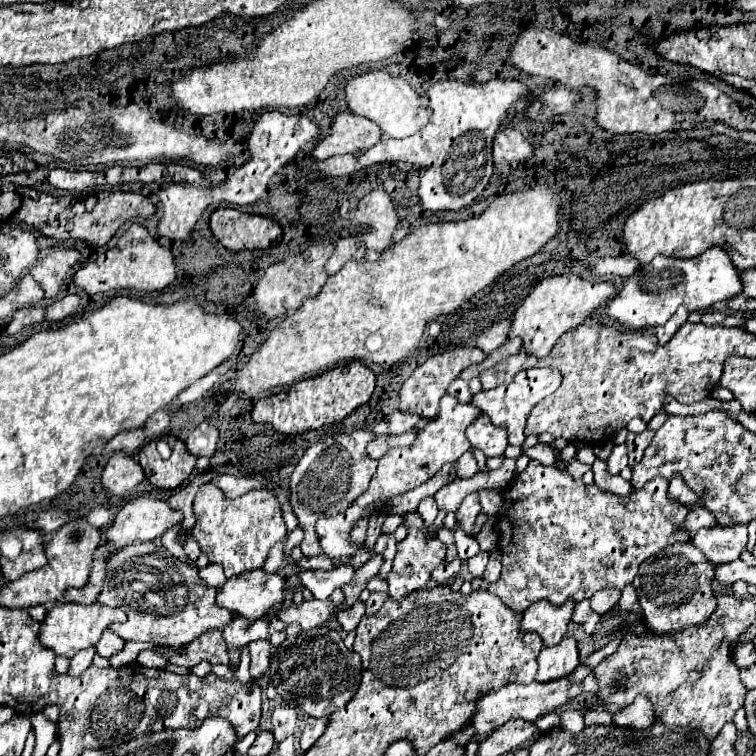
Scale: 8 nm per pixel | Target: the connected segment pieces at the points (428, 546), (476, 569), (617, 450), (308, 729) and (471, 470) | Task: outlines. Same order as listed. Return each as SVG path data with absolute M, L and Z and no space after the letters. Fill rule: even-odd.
M409 529L407 537L397 543L393 569L387 575L393 599L423 589L431 579L431 571L445 559L445 545L437 537L429 537L423 529Z
M477 553L475 557L471 557L467 561L467 567L469 567L469 571L471 571L473 577L481 577L483 575L483 571L485 571L485 559L487 559L487 553Z
M615 445L611 457L607 459L607 465L613 475L619 475L619 471L627 467L627 445Z
M309 717L305 727L303 727L303 733L301 733L301 739L299 739L299 749L305 753L325 731L327 727L327 719L325 717L319 717L319 719L313 719Z
M471 451L463 453L459 457L459 461L455 463L455 469L457 469L457 477L473 477L475 475L475 457Z

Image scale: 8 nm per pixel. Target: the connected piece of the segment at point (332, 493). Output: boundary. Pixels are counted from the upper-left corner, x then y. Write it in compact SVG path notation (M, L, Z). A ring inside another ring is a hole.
M373 431L337 433L337 435L321 437L305 449L301 461L297 463L297 467L291 473L291 483L289 483L289 487L291 487L289 503L293 507L293 513L299 519L301 529L305 531L305 537L301 541L303 555L307 555L307 557L323 555L319 539L315 535L317 519L327 517L327 515L337 515L339 511L343 511L345 507L349 507L353 503L357 493L363 493L367 489L369 479L377 469L377 461L373 461L367 455L365 447L375 437L377 435ZM343 501L347 501L347 505L343 505Z

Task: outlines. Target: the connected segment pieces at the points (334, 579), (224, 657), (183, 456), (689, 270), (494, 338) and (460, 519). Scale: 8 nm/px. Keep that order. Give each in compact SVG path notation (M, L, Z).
M349 565L335 567L331 571L299 571L299 583L301 587L309 589L315 599L327 599L337 587L343 587L347 581L351 581L355 569Z
M211 629L203 635L199 635L195 641L185 645L181 651L169 651L161 645L153 647L153 651L163 655L169 663L183 665L183 667L193 667L201 661L229 665L229 651L227 651L227 645L221 637L221 629Z
M169 439L169 445L173 449L169 459L161 459L161 455L155 449L157 441L147 443L139 453L139 465L145 471L145 477L161 489L177 489L183 485L183 481L191 475L195 469L197 457L191 455L183 441Z
M711 247L705 253L691 257L691 259L671 259L671 257L655 257L655 261L641 265L639 273L635 271L635 275L623 279L623 283L617 289L617 295L607 303L605 313L615 319L623 329L629 331L639 331L645 327L655 327L655 325L665 325L669 321L669 317L677 311L679 305L685 305L689 311L707 311L709 307L713 307L715 303L723 303L735 295L739 295L743 289L741 279L739 279L739 271L733 267L729 255L725 253L725 249L719 247Z
M511 317L499 321L499 323L495 323L495 325L491 325L491 329L483 329L483 331L479 333L479 337L475 337L475 345L477 345L483 353L491 355L497 347L501 347L501 345L507 341L507 329L509 329L509 327L511 327Z
M471 493L463 499L459 511L457 511L457 523L459 527L469 533L473 529L473 523L477 519L477 515L481 513L481 505L479 505L479 495L477 493Z

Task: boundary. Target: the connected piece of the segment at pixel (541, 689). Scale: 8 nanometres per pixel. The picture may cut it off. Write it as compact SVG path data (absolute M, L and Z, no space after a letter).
M567 677L563 681L549 681L549 683L539 683L539 681L531 681L527 685L517 685L511 683L499 691L491 691L487 695L483 695L477 701L477 713L471 719L473 729L481 735L487 737L489 733L493 733L499 725L511 721L511 719L523 719L523 721L537 721L537 717L553 713L561 707L567 707L577 695L583 693L581 683L571 683Z

